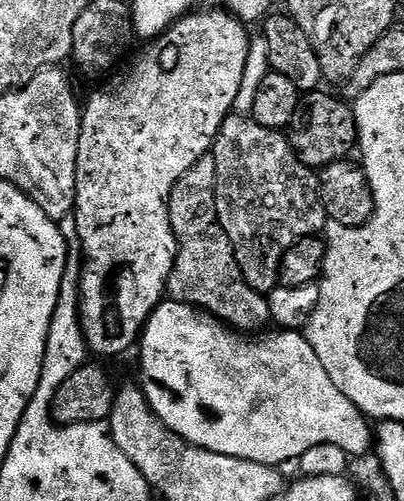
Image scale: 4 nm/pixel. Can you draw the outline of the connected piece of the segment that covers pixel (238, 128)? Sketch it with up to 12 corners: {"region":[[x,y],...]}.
{"region":[[237,113],[211,159],[215,212],[246,285],[319,236],[317,172]]}

